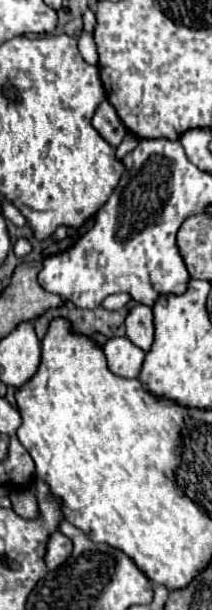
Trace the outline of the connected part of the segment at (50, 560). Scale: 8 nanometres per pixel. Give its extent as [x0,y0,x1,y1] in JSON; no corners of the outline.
[44,531,72,569]

